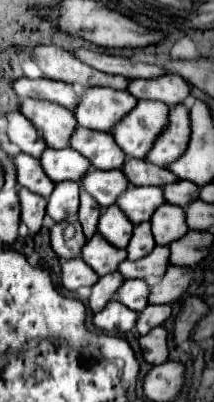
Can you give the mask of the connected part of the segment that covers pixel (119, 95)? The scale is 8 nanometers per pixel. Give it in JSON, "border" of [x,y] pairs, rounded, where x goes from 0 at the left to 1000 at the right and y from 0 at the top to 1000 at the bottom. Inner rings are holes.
{"border":[[[416,219],[369,264],[341,274],[360,308],[425,323],[509,328],[593,279],[631,269],[631,239],[593,224],[528,219]]]}

